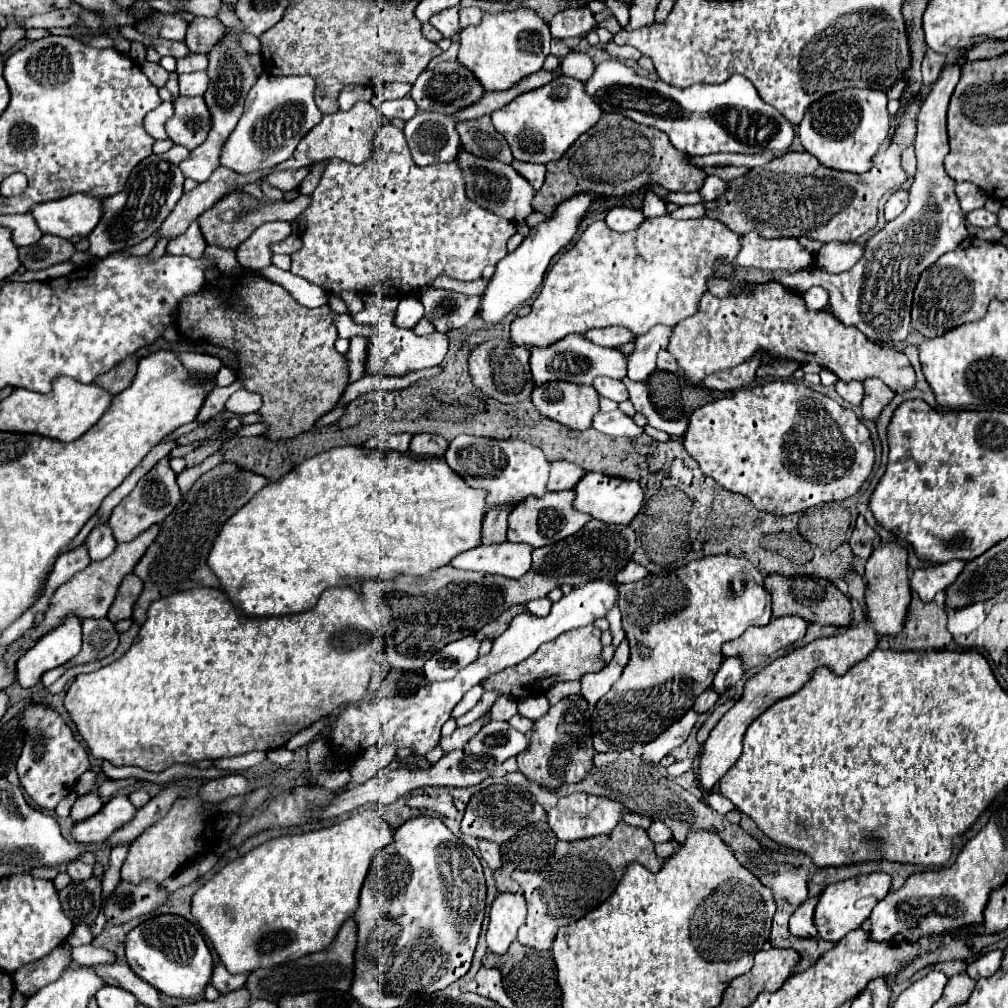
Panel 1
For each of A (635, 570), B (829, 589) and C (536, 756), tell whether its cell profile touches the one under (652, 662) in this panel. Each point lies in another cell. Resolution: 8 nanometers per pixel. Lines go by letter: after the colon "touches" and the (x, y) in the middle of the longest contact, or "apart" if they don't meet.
A: touches (638, 580)
B: touches (770, 597)
C: touches (590, 729)

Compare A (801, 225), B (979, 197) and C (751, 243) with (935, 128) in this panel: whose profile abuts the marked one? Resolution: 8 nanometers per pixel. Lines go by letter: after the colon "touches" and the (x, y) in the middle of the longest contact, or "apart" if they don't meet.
A: touches (916, 125)
B: touches (958, 199)
C: touches (764, 269)

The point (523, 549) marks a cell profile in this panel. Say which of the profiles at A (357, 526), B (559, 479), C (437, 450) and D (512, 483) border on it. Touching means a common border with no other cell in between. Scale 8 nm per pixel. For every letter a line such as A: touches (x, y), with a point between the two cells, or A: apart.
A: touches (463, 552)
B: apart
C: apart
D: apart

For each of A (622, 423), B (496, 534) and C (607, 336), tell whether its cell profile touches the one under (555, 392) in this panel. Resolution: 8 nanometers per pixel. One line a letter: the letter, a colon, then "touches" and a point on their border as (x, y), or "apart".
A: touches (593, 417)
B: apart
C: apart

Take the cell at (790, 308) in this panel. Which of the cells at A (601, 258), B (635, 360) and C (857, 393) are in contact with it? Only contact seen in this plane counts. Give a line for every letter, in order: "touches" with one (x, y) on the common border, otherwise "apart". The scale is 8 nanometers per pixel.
A: touches (692, 314)
B: touches (668, 338)
C: touches (850, 380)

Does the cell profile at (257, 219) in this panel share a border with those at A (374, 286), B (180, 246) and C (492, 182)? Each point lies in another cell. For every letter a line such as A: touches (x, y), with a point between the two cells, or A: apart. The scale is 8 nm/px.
A: touches (307, 205)
B: touches (201, 232)
C: apart

